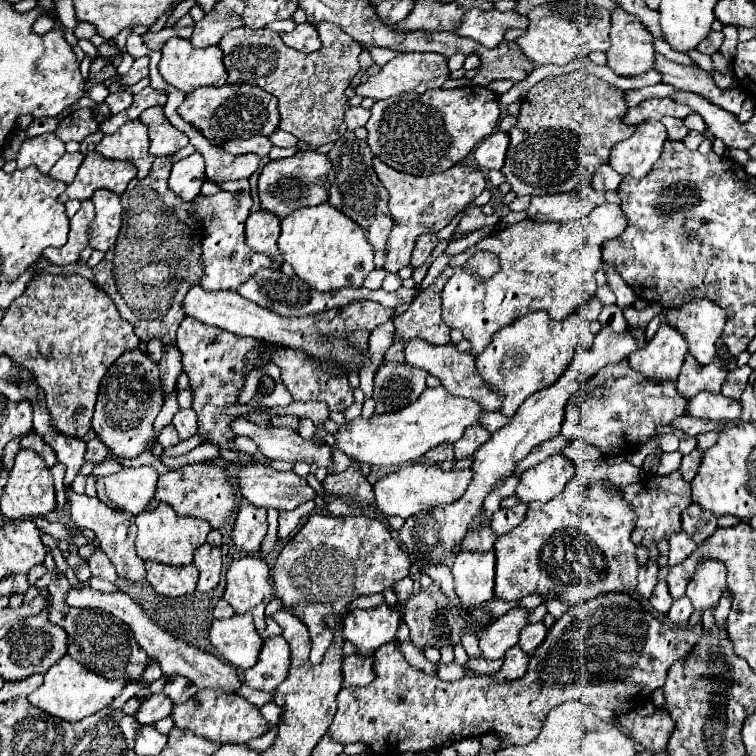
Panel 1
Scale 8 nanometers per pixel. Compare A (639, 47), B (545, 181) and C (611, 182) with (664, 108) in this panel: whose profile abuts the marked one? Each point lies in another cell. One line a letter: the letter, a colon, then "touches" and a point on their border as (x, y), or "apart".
A: apart
B: touches (625, 121)
C: apart

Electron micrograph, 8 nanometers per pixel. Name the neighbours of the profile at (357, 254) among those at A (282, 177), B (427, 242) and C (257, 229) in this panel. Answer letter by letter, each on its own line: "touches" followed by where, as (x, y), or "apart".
A: touches (303, 207)
B: apart
C: touches (277, 243)

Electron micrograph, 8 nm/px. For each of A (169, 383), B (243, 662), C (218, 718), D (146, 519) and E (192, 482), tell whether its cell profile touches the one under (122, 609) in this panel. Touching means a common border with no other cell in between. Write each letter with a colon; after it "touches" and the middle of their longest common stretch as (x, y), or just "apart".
A: apart
B: touches (229, 663)
C: touches (218, 691)
D: apart
E: apart

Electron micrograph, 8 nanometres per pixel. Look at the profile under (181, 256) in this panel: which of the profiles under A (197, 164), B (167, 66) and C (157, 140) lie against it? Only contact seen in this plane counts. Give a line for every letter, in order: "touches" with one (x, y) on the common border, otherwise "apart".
A: touches (172, 190)
B: apart
C: touches (163, 155)

